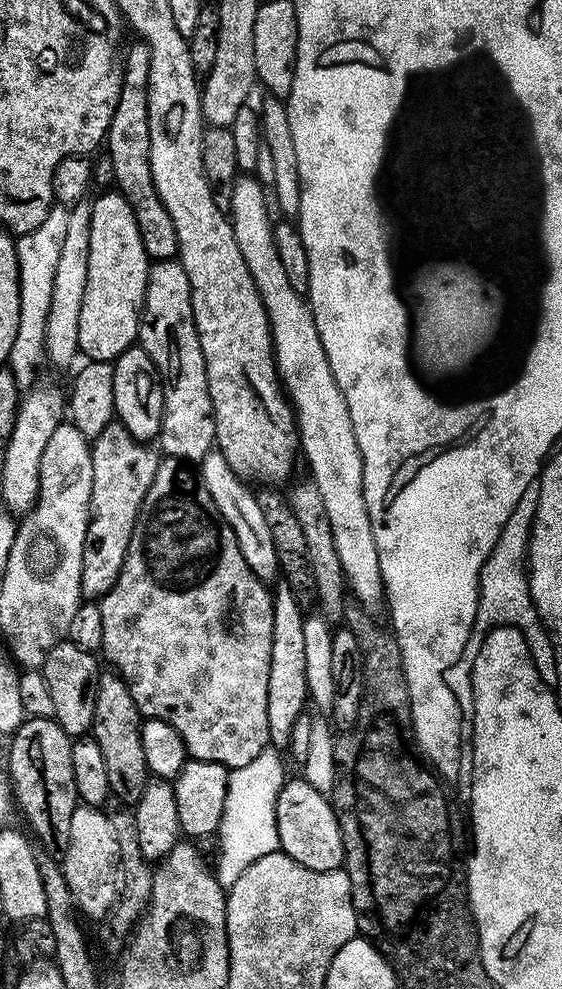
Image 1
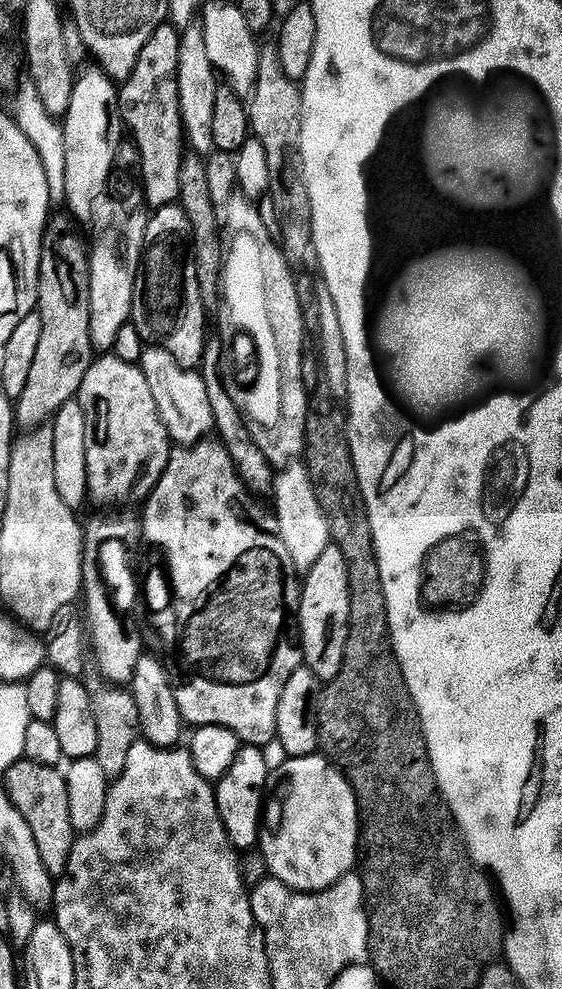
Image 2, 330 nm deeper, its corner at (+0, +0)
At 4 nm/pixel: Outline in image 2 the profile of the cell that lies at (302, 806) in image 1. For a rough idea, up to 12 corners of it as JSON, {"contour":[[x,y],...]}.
{"contour":[[323,754],[270,772],[268,876],[321,892],[353,871],[360,814]]}

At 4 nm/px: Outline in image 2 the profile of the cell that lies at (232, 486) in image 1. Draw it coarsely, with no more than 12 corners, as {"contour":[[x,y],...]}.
{"contour":[[164,348],[138,361],[168,437],[213,431],[206,384]]}

